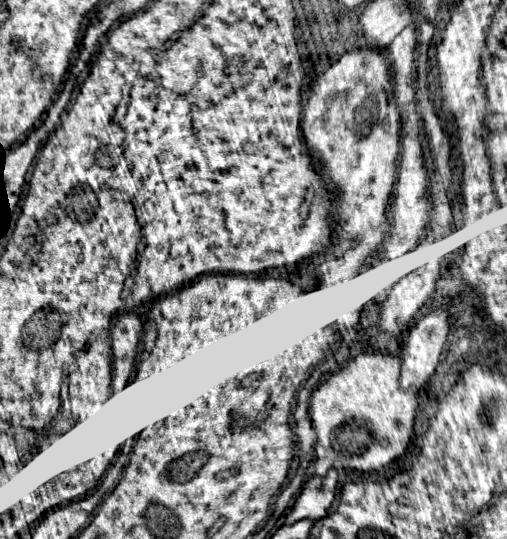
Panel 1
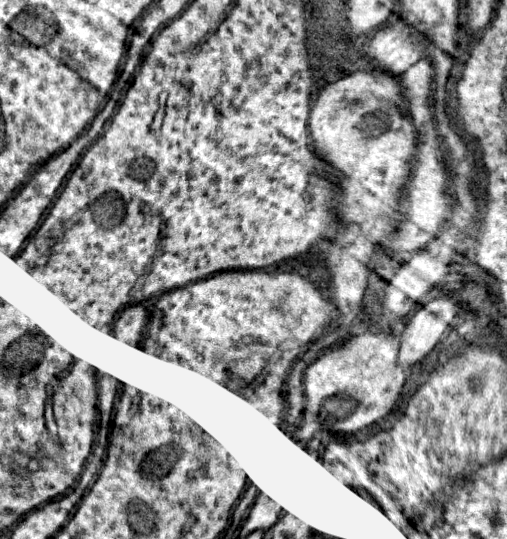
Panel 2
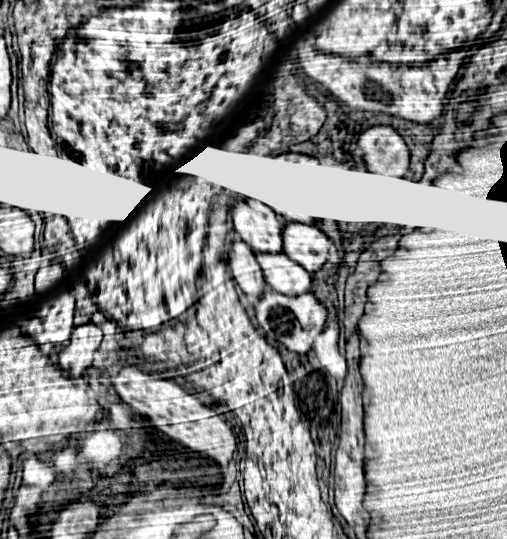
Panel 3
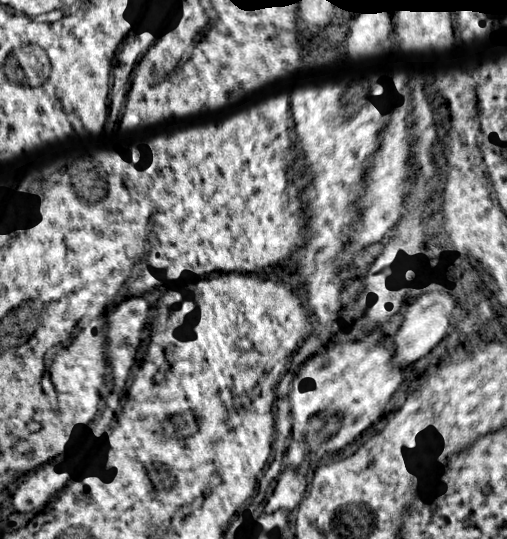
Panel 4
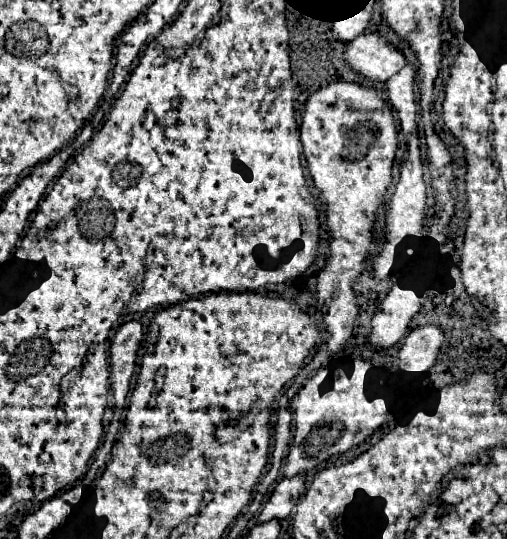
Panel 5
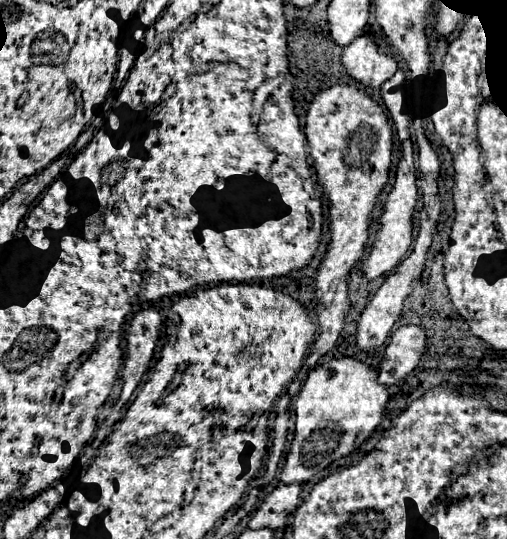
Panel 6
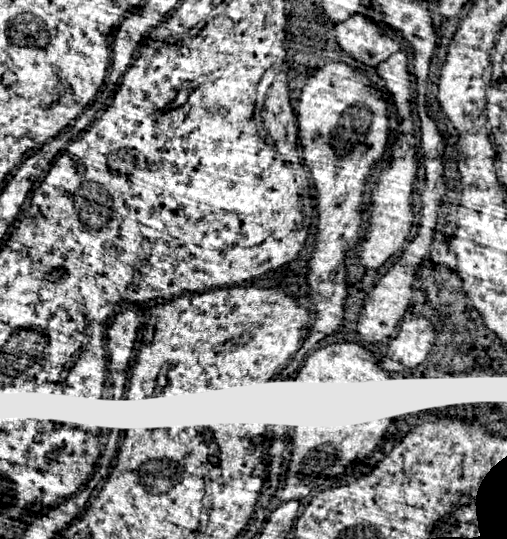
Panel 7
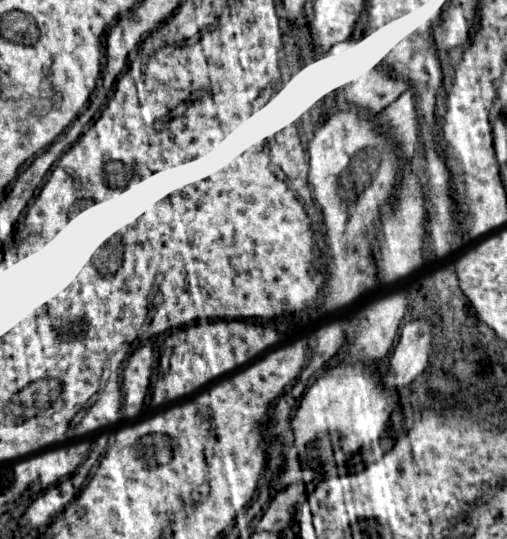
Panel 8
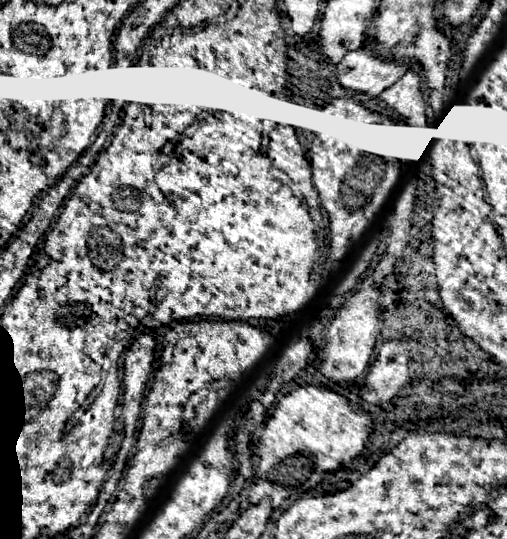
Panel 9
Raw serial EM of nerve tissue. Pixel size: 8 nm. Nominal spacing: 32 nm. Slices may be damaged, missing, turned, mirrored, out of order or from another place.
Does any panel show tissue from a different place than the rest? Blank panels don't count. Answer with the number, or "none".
3

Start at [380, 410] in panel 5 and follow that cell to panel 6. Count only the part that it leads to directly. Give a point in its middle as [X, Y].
[338, 407]

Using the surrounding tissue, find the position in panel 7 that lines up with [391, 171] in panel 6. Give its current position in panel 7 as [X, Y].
[390, 150]

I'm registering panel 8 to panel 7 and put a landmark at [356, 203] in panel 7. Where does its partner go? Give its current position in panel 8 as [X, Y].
[372, 246]

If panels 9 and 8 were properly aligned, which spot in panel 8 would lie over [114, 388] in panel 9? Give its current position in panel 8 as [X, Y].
[114, 395]

